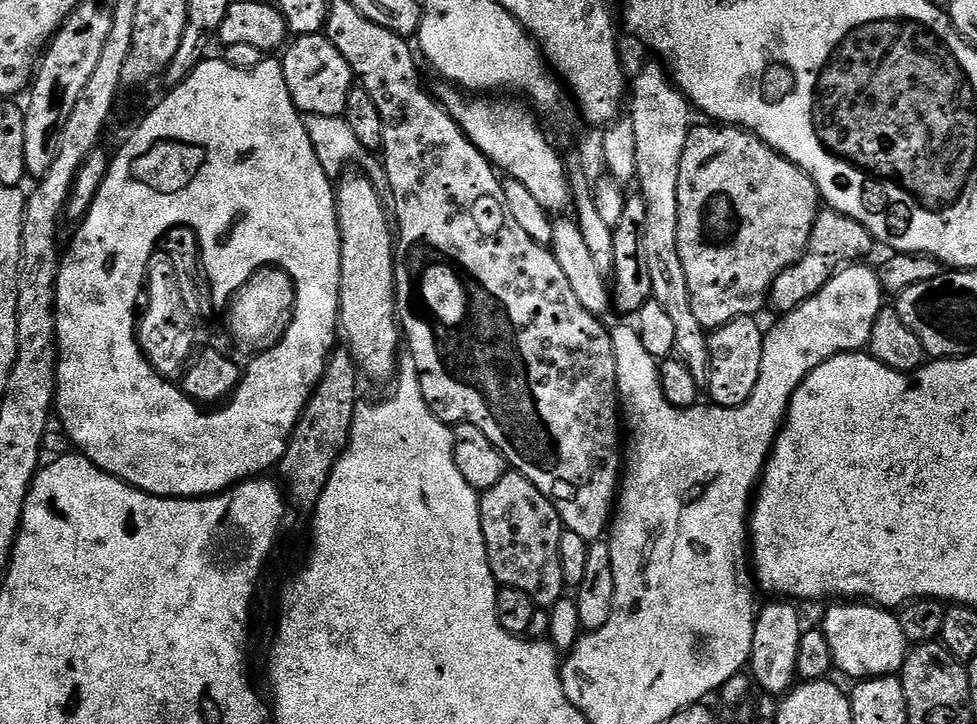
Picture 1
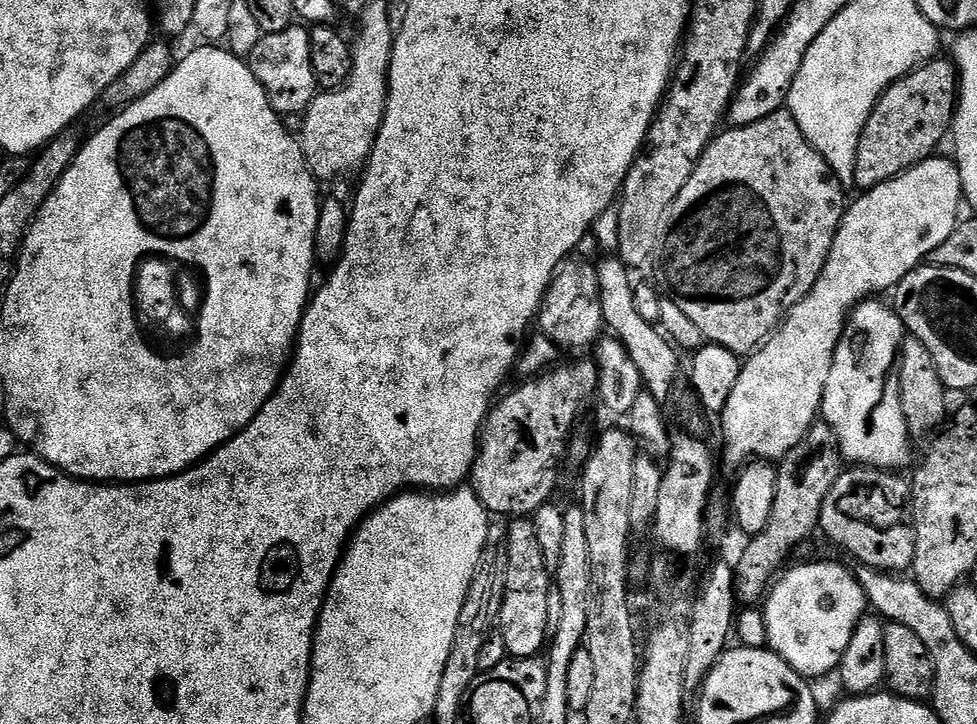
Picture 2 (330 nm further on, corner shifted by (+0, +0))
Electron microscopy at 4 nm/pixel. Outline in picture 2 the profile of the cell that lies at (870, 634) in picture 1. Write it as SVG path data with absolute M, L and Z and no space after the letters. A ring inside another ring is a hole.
M820 560L817 564L800 564L797 568L791 568L789 567L773 583L762 604L762 611L766 618L766 630L768 631L768 647L777 652L802 677L813 678L812 676L824 676L827 672L835 673L842 662L842 654L846 654L846 646L850 646L850 638L854 638L854 630L858 626L858 622L865 616L866 609L869 607L868 599L864 597L864 588L857 580L856 573L851 567L849 569L843 568L842 565L835 564L832 560Z

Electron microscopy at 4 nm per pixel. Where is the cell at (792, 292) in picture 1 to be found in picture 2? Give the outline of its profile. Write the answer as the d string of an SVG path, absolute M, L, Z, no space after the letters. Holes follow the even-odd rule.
M937 58L928 61L927 64L920 65L919 68L913 70L909 76L903 76L900 80L894 81L888 87L884 95L881 96L880 101L874 106L874 110L870 114L870 118L866 122L866 130L862 130L862 138L858 142L858 162L854 166L854 178L856 179L855 187L860 190L867 190L869 188L876 188L882 182L894 179L895 176L900 176L906 170L910 170L916 164L921 164L926 159L929 159L937 151L936 148L940 143L945 143L946 137L949 135L952 127L952 117L956 114L956 105L958 103L958 69L951 59Z

